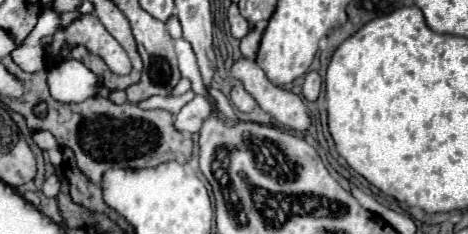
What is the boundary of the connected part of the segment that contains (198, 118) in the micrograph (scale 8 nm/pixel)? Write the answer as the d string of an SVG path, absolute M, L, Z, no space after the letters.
M196 95L196 97L194 97L188 105L184 105L182 111L176 115L174 127L176 127L178 131L182 131L182 133L192 133L192 135L194 135L194 133L200 131L202 123L210 117L210 113L212 113L210 103L208 103L204 97Z

